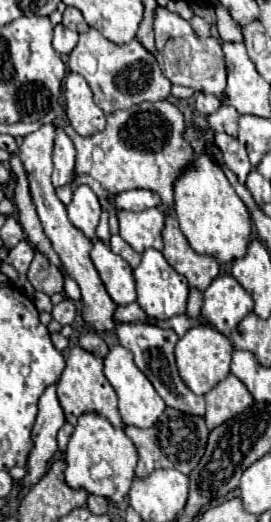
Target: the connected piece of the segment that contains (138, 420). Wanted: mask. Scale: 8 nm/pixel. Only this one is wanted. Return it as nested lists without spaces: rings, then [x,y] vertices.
[[[122,345],[110,347],[108,355],[104,357],[104,375],[114,387],[118,395],[118,411],[124,421],[124,425],[134,425],[134,427],[150,427],[158,421],[158,417],[164,413],[164,401],[152,387],[152,383],[146,379],[146,375],[134,365],[132,353],[124,349]]]

